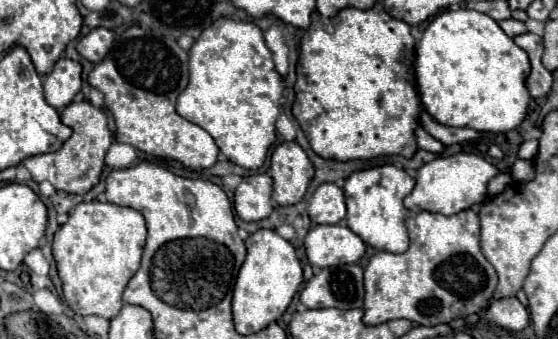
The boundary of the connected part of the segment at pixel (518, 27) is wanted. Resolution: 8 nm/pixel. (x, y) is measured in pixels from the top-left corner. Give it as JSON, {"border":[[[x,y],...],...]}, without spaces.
{"border":[[[510,18],[510,20],[502,20],[502,22],[500,22],[500,28],[502,28],[510,38],[528,32],[528,28],[526,28],[524,22],[518,22],[518,20],[512,20],[512,18]]]}

